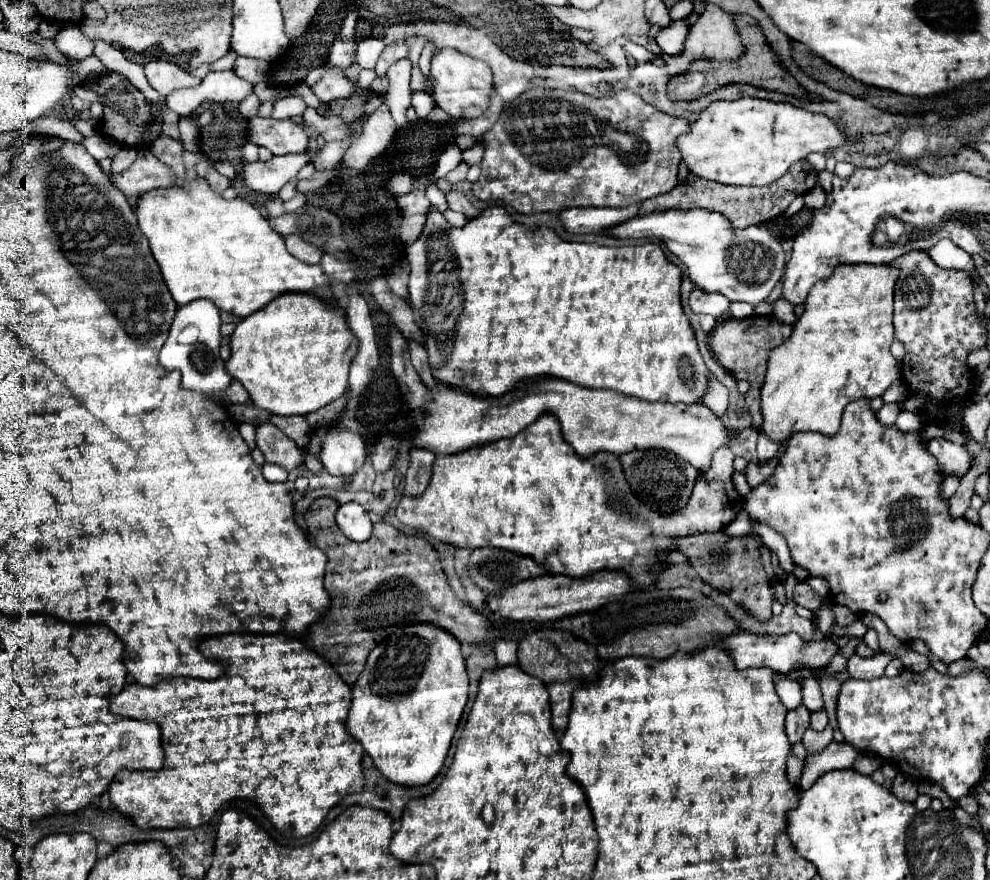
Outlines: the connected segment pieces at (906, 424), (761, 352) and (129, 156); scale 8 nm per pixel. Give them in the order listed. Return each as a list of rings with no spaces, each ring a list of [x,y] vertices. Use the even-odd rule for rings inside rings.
[[[907,410],[901,411],[895,425],[903,432],[919,430],[921,428],[920,416]]]
[[[775,316],[759,318],[759,324],[757,324],[757,318],[755,320],[725,320],[725,322],[719,322],[709,335],[710,348],[724,368],[731,371],[737,380],[751,382],[751,390],[745,396],[745,404],[751,412],[755,430],[761,426],[761,420],[763,420],[761,410],[759,410],[759,390],[761,390],[763,380],[765,380],[767,356],[775,348],[775,344],[779,346],[789,336],[791,336],[791,326],[781,324]],[[755,338],[759,338],[759,340],[755,340]]]
[[[119,150],[117,156],[113,158],[113,164],[111,164],[111,172],[117,174],[117,172],[123,172],[125,168],[129,168],[137,158],[137,150]]]

